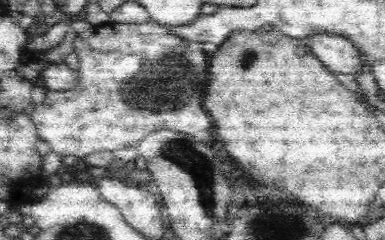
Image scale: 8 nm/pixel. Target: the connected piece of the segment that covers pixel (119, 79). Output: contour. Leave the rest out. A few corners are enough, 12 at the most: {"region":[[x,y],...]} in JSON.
{"region":[[153,21],[77,34],[78,82],[31,118],[55,153],[192,136],[201,43]]}

